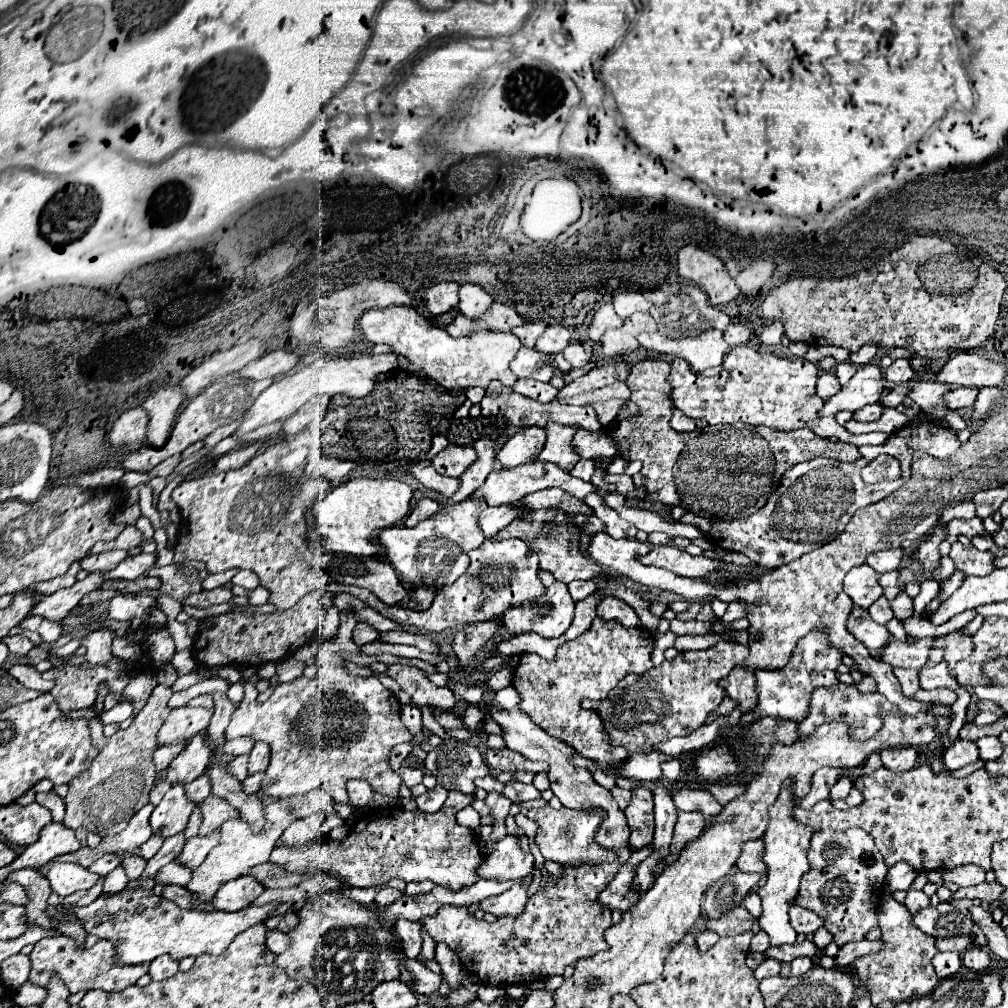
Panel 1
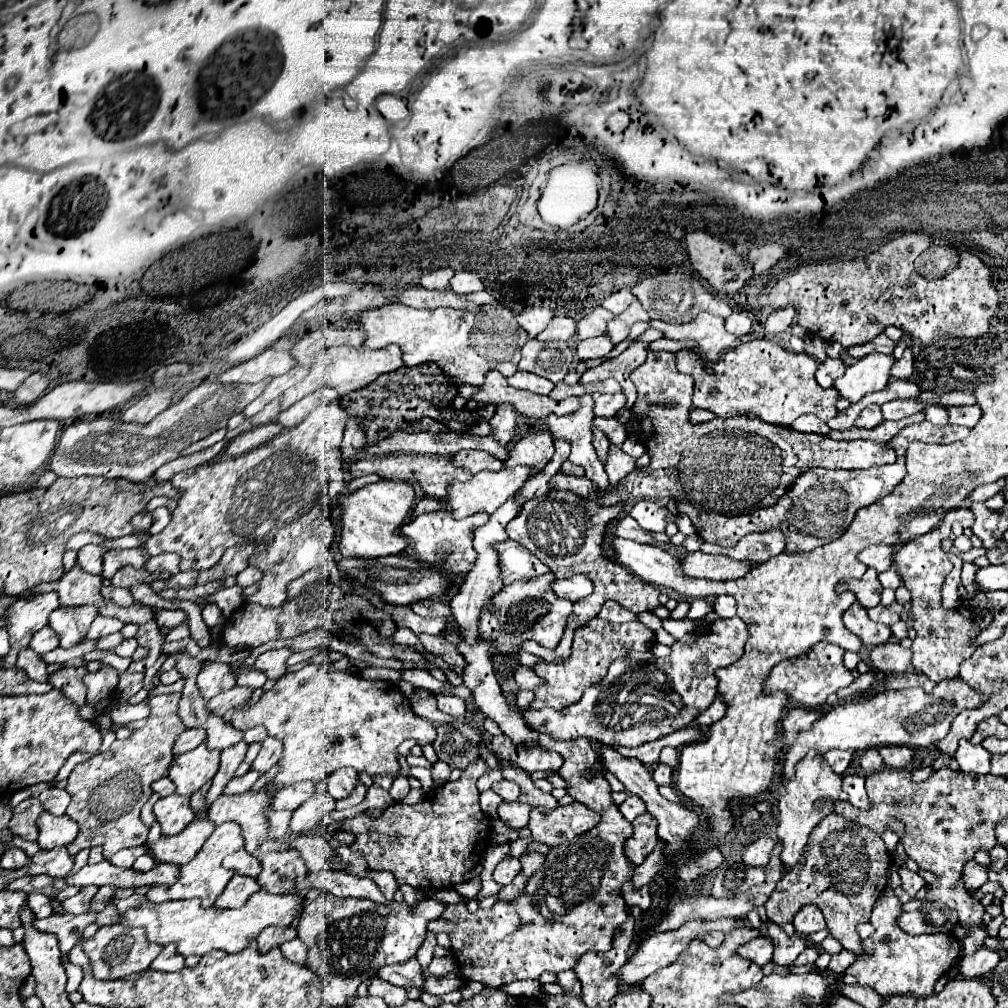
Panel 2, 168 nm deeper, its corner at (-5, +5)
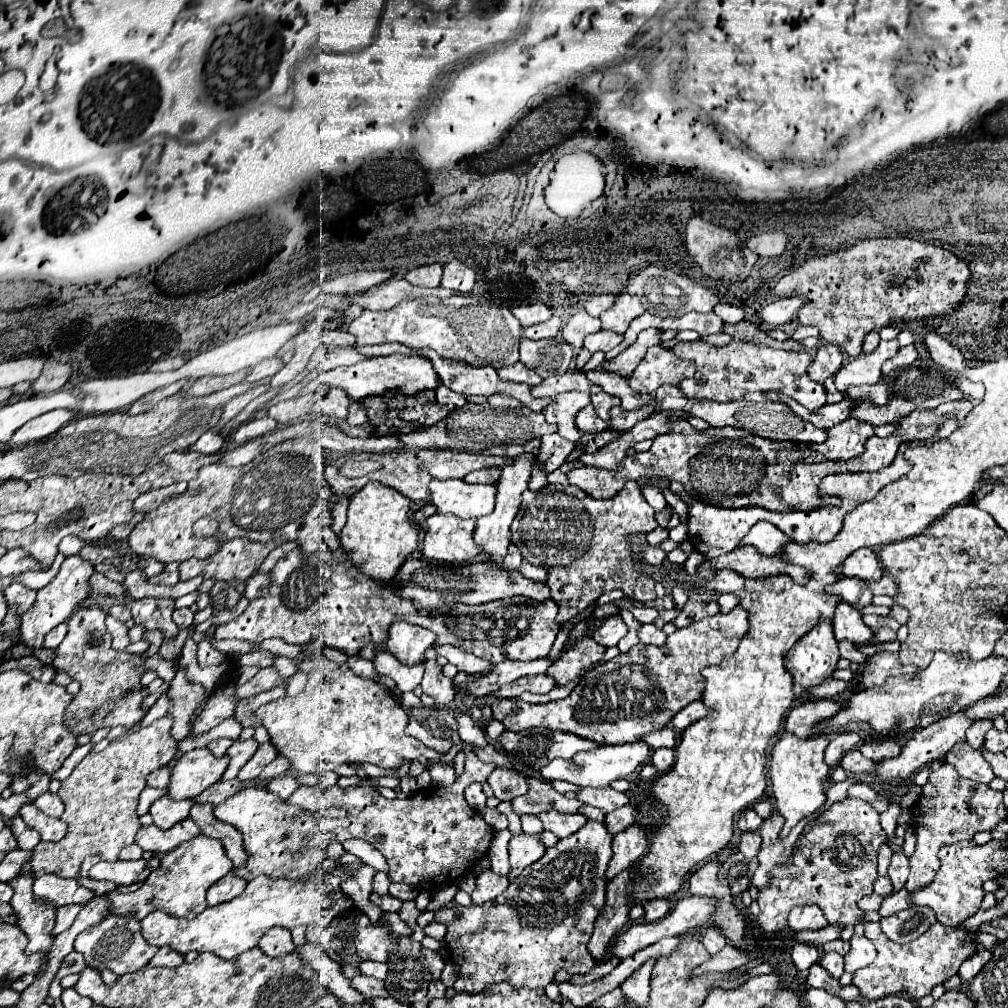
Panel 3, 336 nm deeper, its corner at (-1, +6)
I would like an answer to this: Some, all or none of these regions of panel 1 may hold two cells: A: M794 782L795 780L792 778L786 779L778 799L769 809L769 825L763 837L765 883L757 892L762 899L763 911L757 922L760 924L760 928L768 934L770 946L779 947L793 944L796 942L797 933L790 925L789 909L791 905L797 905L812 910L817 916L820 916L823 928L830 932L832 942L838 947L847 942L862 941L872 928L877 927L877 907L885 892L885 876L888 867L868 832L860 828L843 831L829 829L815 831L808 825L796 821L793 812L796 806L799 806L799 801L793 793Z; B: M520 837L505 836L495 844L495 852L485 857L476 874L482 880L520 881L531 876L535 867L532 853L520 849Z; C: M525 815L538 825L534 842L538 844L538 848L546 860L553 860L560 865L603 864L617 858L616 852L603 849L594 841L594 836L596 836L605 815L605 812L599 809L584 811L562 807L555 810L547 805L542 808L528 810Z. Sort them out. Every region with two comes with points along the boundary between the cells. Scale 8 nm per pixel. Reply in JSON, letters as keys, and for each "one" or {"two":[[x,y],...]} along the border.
{"A":{"two":[[814,830],[806,852],[808,868],[799,880],[798,890],[791,904]]},"B":"one","C":"one"}

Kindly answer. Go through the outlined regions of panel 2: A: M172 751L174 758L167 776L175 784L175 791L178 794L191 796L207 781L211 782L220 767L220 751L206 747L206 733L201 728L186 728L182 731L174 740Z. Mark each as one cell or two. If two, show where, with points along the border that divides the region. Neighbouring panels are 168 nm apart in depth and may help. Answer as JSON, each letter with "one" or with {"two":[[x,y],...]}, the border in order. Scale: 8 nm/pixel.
{"A":{"two":[[205,742],[201,742],[192,749],[174,757]]}}

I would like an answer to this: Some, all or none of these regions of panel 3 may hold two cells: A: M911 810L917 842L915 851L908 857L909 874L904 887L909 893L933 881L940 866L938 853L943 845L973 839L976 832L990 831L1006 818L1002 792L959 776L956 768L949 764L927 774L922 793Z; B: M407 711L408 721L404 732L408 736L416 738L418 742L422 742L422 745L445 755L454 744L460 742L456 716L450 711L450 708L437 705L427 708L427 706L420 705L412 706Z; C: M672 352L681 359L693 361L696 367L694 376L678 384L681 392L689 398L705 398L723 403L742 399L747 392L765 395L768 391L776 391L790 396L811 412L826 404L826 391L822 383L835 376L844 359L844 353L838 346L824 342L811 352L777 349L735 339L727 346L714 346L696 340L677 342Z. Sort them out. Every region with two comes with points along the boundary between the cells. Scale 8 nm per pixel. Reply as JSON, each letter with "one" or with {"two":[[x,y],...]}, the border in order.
{"A":"one","B":"one","C":{"two":[[813,352],[812,360],[807,366],[806,372],[813,380],[821,383]]}}

